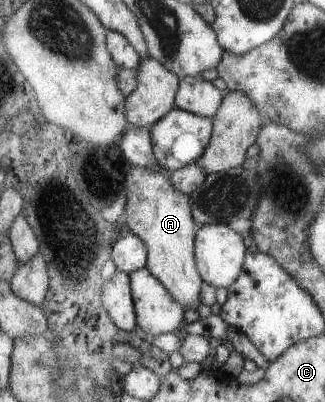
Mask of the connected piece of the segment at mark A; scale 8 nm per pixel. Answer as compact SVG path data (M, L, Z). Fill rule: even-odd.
M159 164L156 167L138 167L131 165L128 169L125 179L125 190L128 194L128 205L125 211L127 225L130 231L141 237L148 246L147 268L168 288L168 291L174 295L174 299L184 307L190 307L198 310L202 305L200 293L202 293L203 276L199 272L199 265L195 256L195 239L199 233L196 229L196 222L192 213L192 197L178 191L172 185L171 172L164 169Z

